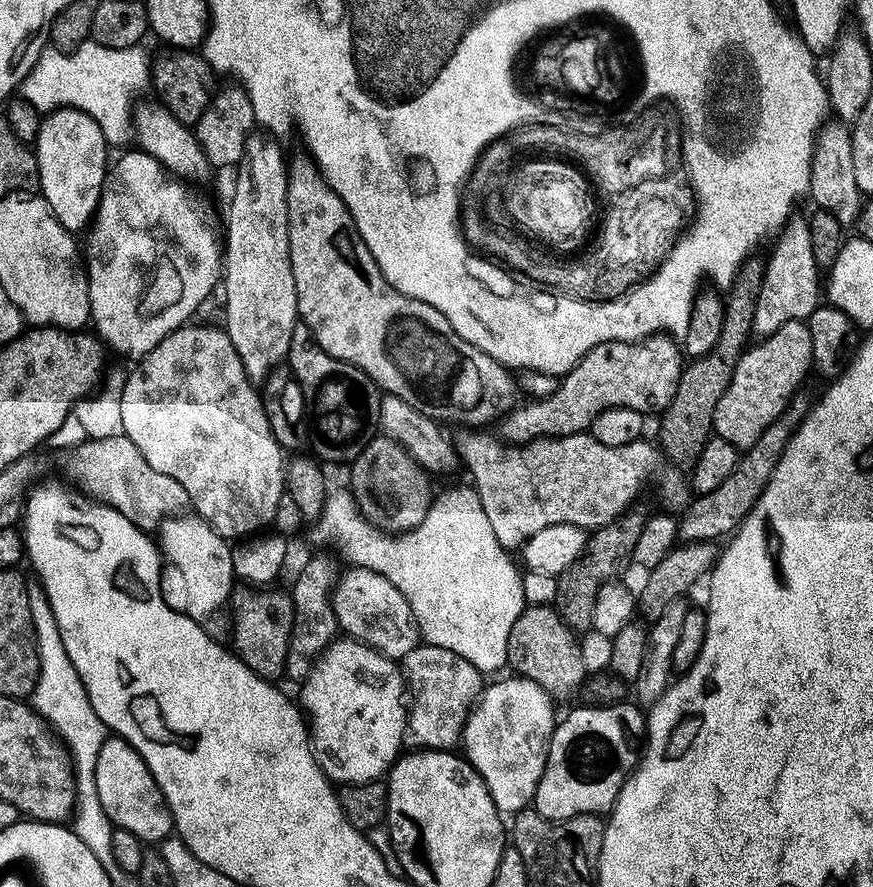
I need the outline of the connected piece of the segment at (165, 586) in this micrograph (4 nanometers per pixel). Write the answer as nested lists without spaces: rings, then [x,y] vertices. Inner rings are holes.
[[[186,514],[165,523],[160,534],[163,559],[172,560],[172,568],[176,571],[173,576],[165,575],[160,580],[163,599],[175,612],[184,612],[191,620],[204,622],[215,608],[227,602],[232,592],[233,549],[225,537],[219,536],[195,514]]]

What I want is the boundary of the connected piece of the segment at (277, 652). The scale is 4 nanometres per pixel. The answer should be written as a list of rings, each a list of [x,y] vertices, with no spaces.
[[[252,590],[240,604],[236,612],[236,633],[232,640],[236,643],[235,655],[254,674],[264,680],[279,681],[285,675],[289,640],[292,624],[295,622],[295,606],[291,595],[272,590]]]

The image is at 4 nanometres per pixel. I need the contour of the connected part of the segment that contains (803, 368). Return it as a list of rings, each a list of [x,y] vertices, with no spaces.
[[[788,321],[769,336],[757,339],[755,342],[756,345],[753,343],[741,354],[733,377],[730,378],[730,384],[726,387],[722,398],[718,399],[717,409],[713,414],[712,426],[715,435],[721,436],[723,440],[741,450],[754,446],[762,438],[762,434],[766,434],[766,428],[784,413],[792,397],[801,391],[800,383],[812,368],[810,330],[805,321]]]

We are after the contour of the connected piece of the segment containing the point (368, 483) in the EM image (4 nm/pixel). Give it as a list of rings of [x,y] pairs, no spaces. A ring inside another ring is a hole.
[[[383,434],[373,436],[372,441],[362,450],[362,454],[358,454],[358,458],[351,461],[351,468],[352,488],[350,487],[350,492],[356,501],[359,515],[361,517],[364,515],[372,523],[369,525],[388,534],[399,534],[416,528],[422,522],[422,518],[426,518],[434,499],[432,484],[428,481],[429,473],[396,440]]]

